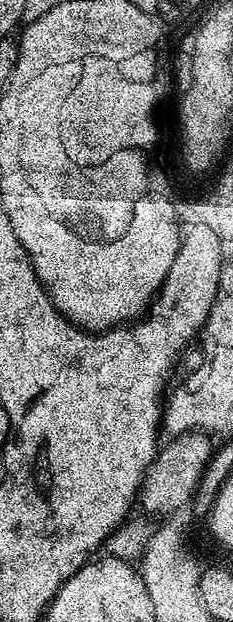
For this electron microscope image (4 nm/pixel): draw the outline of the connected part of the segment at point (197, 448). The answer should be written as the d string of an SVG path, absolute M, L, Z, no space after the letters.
M197 431L176 435L167 442L156 451L155 460L149 465L137 496L138 506L143 506L151 515L167 515L170 511L181 510L183 506L186 508L195 498L199 480L213 454L212 440Z

